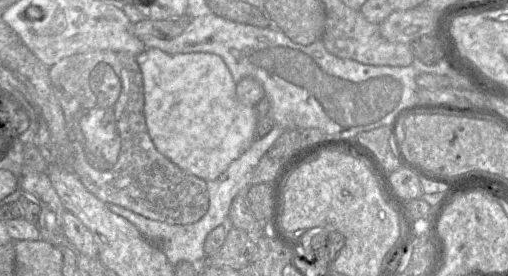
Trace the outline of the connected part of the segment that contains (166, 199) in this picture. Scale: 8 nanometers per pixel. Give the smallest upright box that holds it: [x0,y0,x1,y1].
[49,50,208,225]

